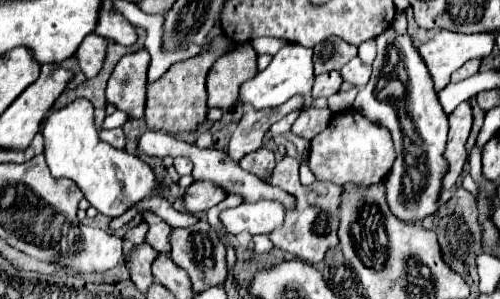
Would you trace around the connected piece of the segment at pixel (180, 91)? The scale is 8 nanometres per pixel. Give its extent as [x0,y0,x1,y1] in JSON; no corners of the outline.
[145,33,231,133]

